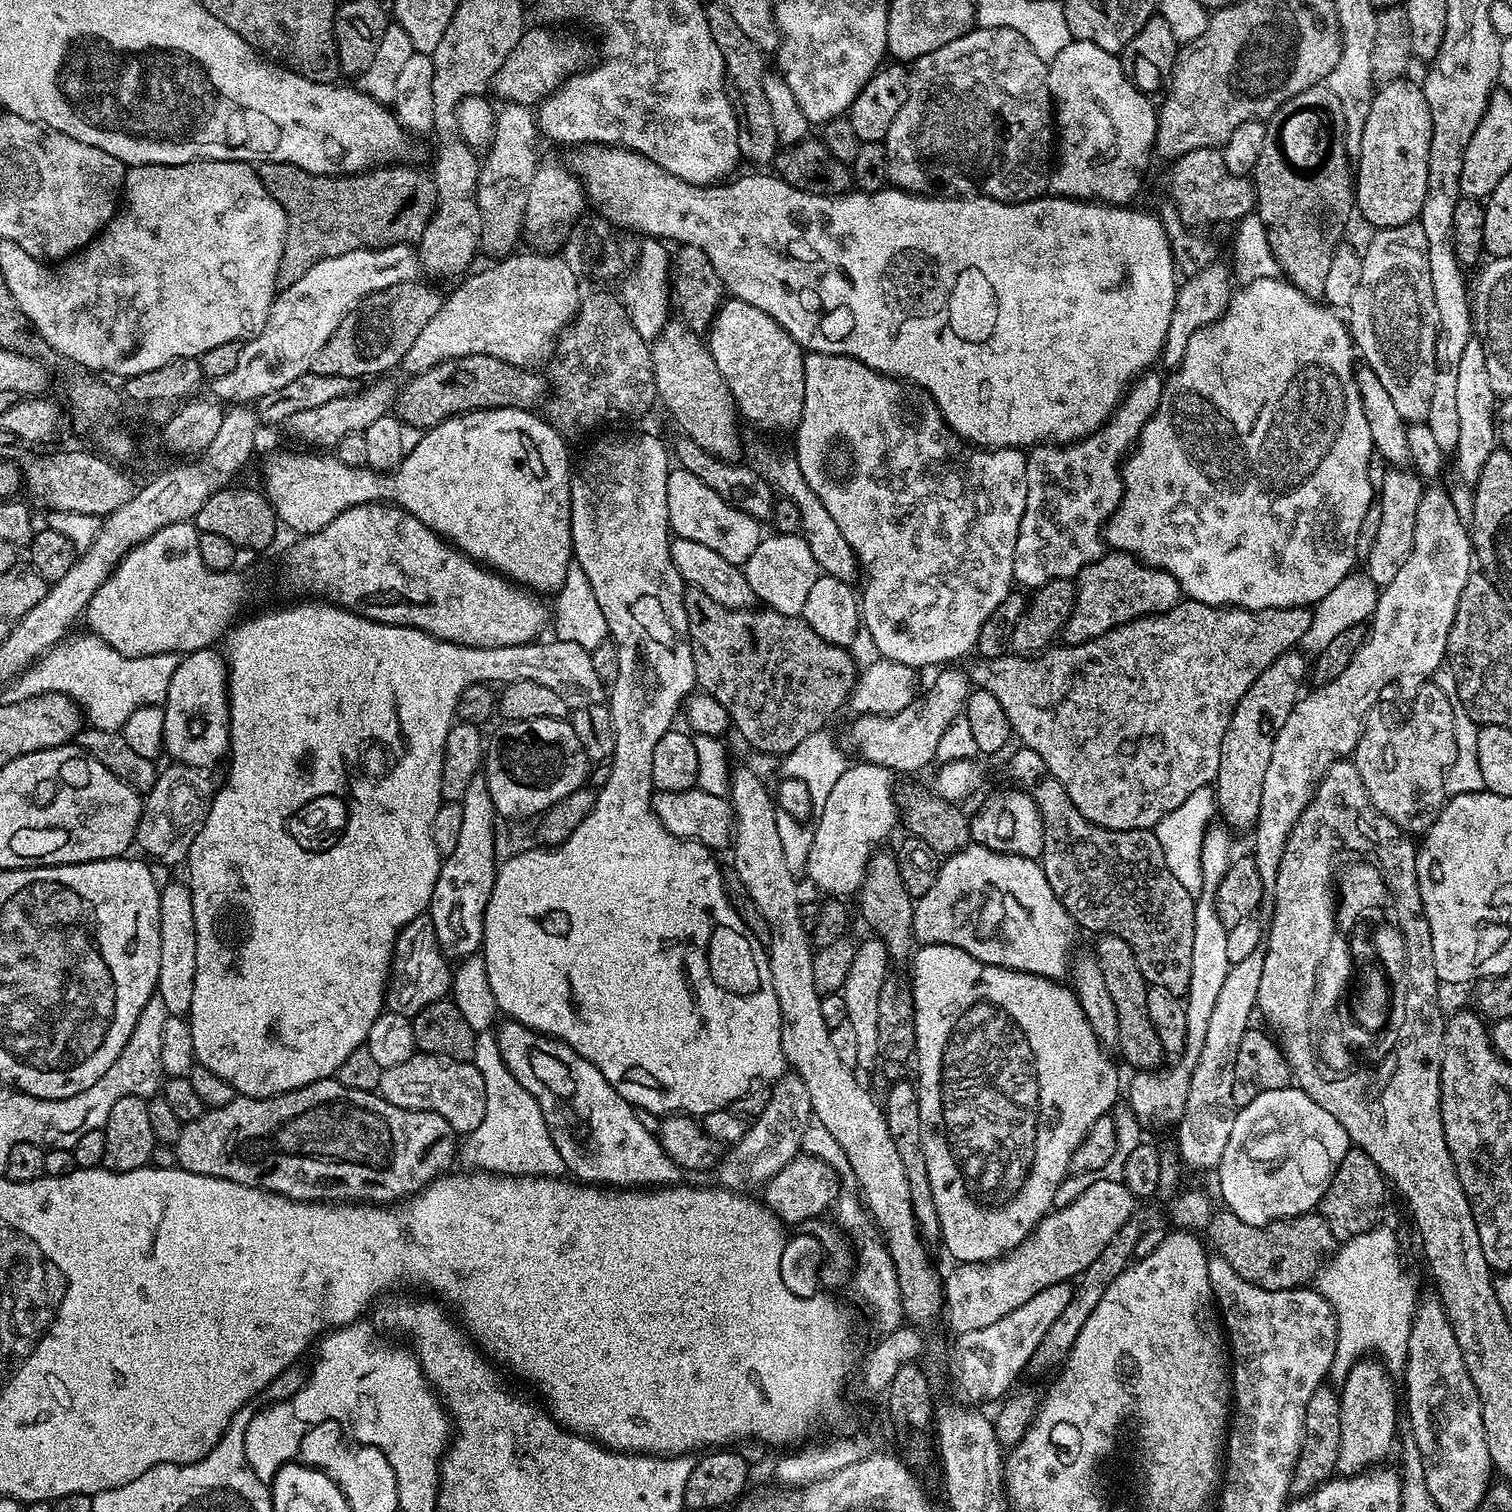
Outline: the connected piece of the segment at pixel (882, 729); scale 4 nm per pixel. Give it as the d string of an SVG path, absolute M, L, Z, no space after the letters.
M948 666L937 672L940 673L937 674L932 689L925 696L924 693L917 695L910 706L906 706L901 712L892 716L857 715L856 721L849 726L843 743L849 749L852 747L863 763L877 764L896 774L920 772L928 763L933 763L939 739L946 732L946 726L950 726L950 722L954 722L954 718L963 713L970 691L967 675L963 671L959 672L956 666Z

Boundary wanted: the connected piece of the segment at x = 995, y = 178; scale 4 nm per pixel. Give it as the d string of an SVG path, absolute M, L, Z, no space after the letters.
M973 27L972 31L962 34L962 38L954 38L954 42L946 42L946 46L938 46L938 50L934 50L930 54L926 54L922 58L911 61L910 71L908 74L908 93L906 94L906 102L902 102L902 110L898 110L898 118L894 118L894 122L890 126L890 130L883 140L884 149L886 150L886 158L888 159L888 184L894 188L903 188L905 192L915 192L922 196L938 196L941 198L967 198L970 196L989 196L991 200L1007 200L1009 202L1019 202L1022 200L1034 200L1038 196L1043 196L1049 191L1048 176L1050 180L1050 164L1048 168L1048 159L1053 159L1054 144L1052 148L1052 136L1054 140L1054 105L1052 95L1048 89L1048 64L1045 57L1039 56L1036 49L1030 46L1030 42L1026 42L1026 38L1022 38L1022 34L1018 34L1018 30L1006 30L1005 28L981 28Z

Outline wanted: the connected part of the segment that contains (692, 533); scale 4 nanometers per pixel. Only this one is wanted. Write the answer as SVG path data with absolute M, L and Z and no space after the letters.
M677 467L669 471L666 482L666 498L668 499L668 523L676 536L690 538L690 542L698 542L702 546L710 546L710 550L722 554L726 562L742 566L758 550L762 539L761 521L750 514L730 506L706 482L702 482L685 468Z

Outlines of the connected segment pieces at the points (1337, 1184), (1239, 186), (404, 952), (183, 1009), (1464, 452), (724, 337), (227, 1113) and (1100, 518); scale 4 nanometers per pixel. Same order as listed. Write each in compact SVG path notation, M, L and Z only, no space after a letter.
M1355 1146L1349 1147L1342 1162L1338 1162L1338 1170L1332 1175L1330 1186L1318 1205L1319 1215L1323 1216L1326 1226L1330 1226L1337 1242L1358 1238L1381 1223L1384 1184L1386 1188L1386 1177L1370 1158L1370 1154Z
M1214 148L1190 150L1184 156L1175 157L1171 164L1172 177L1168 180L1172 187L1170 200L1185 221L1197 220L1200 224L1212 224L1215 220L1239 222L1254 212L1255 183L1248 176L1230 174L1230 170L1226 170L1223 151Z
M429 916L414 918L396 937L396 950L392 953L390 983L386 989L387 1011L409 1018L417 1016L423 1008L445 999L452 990L453 969L438 946L434 926Z
M169 882L160 889L160 945L162 958L158 962L158 982L155 995L166 1002L169 1016L187 1017L194 1002L194 974L198 962L198 938L194 926L194 902L187 883Z
M1473 338L1466 342L1462 359L1458 365L1457 405L1458 405L1458 446L1454 450L1456 456L1456 472L1463 483L1475 485L1482 474L1482 466L1486 466L1486 458L1498 447L1498 397L1494 385L1490 383L1490 374L1486 371L1486 350L1482 350L1482 342Z
M728 298L716 310L716 317L706 333L708 352L726 382L739 415L760 428L795 429L800 423L806 382L804 381L805 349L770 314Z
M334 1078L319 1080L313 1084L307 1084L277 1096L267 1096L261 1100L257 1096L242 1096L238 1094L233 1100L226 1102L226 1106L209 1108L202 1114L202 1118L185 1124L182 1134L174 1147L178 1154L179 1167L185 1168L187 1172L193 1172L194 1174L202 1174L210 1178L222 1178L230 1182L245 1184L251 1188L261 1188L263 1192L273 1192L291 1200L363 1202L381 1206L391 1206L415 1196L427 1184L431 1184L439 1176L445 1175L453 1167L451 1164L455 1165L458 1160L458 1134L452 1129L450 1122L446 1122L446 1118L442 1118L442 1114L423 1112L422 1110L406 1110L402 1106L394 1106L390 1102L386 1102L376 1092L350 1090L350 1086L342 1086Z
M1149 370L1132 381L1120 405L1112 411L1108 421L1092 435L1063 446L1036 446L1027 453L1026 510L1022 510L1018 542L1014 542L1012 571L1013 581L1021 589L1035 590L1051 580L1072 580L1080 575L1080 571L1087 564L1093 564L1099 556L1104 555L1106 545L1102 539L1102 529L1120 504L1124 493L1122 461L1139 438L1142 426L1158 406L1163 389L1162 376L1159 376L1156 370Z

